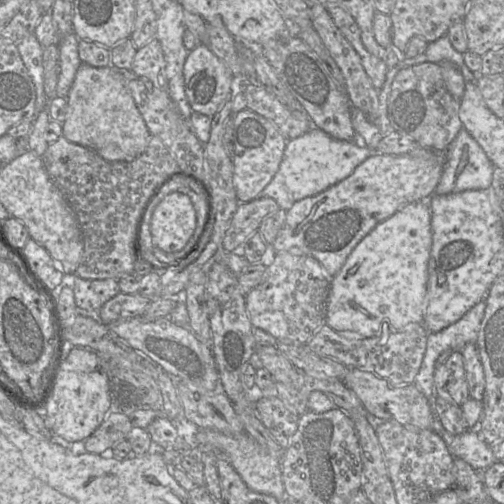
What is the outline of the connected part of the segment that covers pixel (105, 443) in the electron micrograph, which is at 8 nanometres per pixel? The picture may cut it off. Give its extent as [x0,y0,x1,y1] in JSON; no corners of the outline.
[84,412,133,455]

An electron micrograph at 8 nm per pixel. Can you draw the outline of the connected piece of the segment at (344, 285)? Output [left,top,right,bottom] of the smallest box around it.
[325,201,432,338]

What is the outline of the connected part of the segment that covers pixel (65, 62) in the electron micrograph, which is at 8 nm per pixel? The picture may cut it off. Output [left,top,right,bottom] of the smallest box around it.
[56,32,82,98]

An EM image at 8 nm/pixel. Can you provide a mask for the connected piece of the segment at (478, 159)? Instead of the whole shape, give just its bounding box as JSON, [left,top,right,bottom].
[434,127,495,195]

